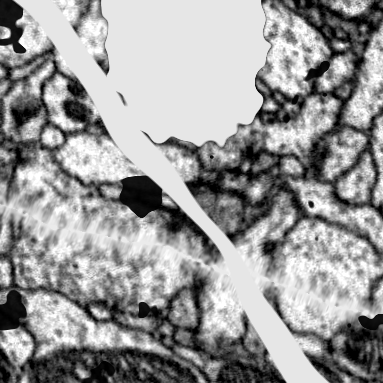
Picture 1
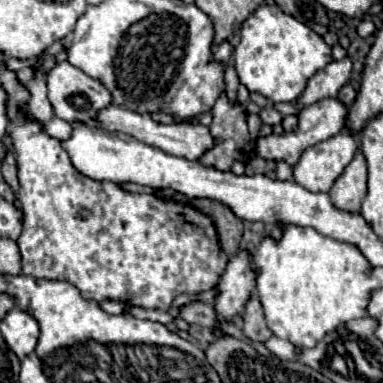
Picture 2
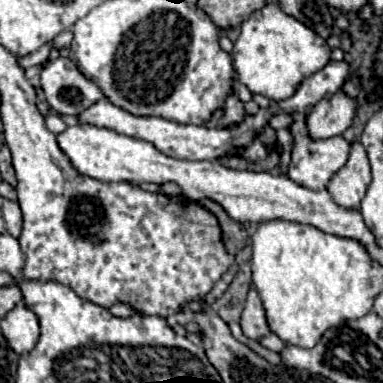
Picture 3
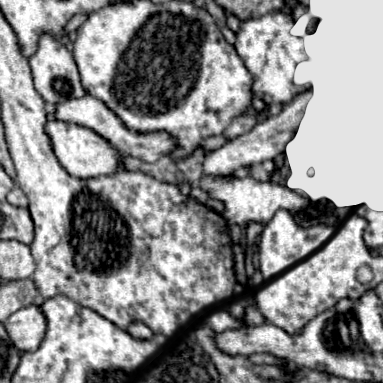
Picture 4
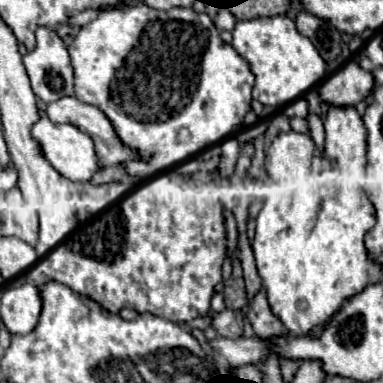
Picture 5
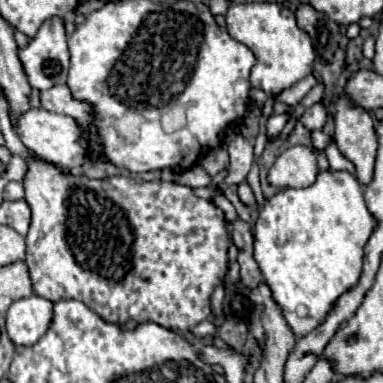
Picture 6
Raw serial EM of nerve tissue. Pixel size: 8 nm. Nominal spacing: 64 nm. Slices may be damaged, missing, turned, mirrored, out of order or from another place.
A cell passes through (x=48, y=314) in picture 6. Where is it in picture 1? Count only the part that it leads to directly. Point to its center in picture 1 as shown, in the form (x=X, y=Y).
(x=15, y=340)

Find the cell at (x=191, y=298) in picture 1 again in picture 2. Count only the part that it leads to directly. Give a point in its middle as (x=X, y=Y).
(x=195, y=312)

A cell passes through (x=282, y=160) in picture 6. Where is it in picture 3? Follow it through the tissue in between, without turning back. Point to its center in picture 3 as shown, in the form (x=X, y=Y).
(x=314, y=162)

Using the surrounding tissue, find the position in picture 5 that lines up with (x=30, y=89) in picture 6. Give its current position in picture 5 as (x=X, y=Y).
(x=30, y=95)

